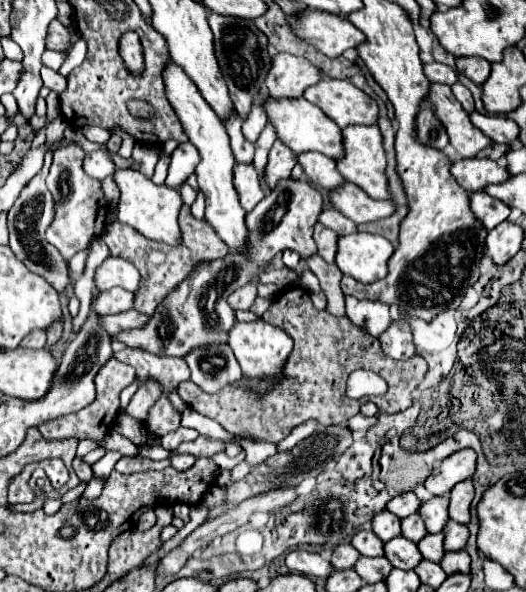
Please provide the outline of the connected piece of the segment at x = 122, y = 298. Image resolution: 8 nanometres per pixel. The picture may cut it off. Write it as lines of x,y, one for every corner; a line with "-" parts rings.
114,287
110,291
98,293
92,307
98,315
118,315
118,313
134,307
134,293
130,293
122,287

